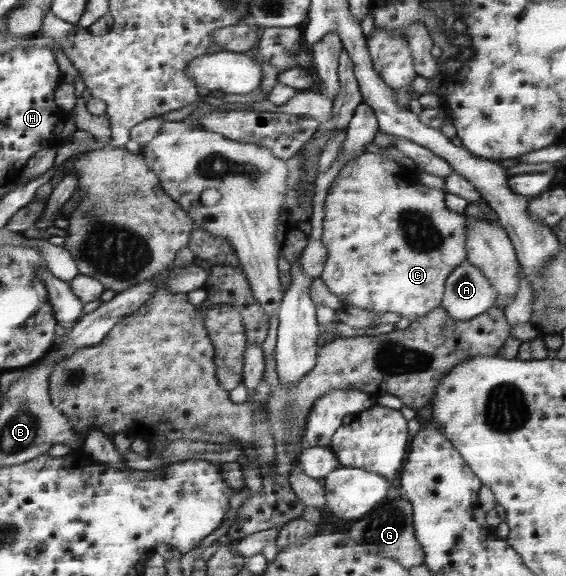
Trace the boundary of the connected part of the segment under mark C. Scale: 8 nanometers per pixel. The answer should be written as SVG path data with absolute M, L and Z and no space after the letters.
M363 153L349 159L329 184L323 201L323 218L321 221L320 241L327 251L326 261L319 278L325 286L339 299L342 306L353 305L363 310L373 311L377 314L395 312L400 318L415 321L425 316L429 311L440 306L442 292L445 288L446 278L455 267L466 260L466 232L468 231L468 218L464 213L450 211L445 206L444 190L427 188L419 183L412 170L400 167L395 161L380 153Z

